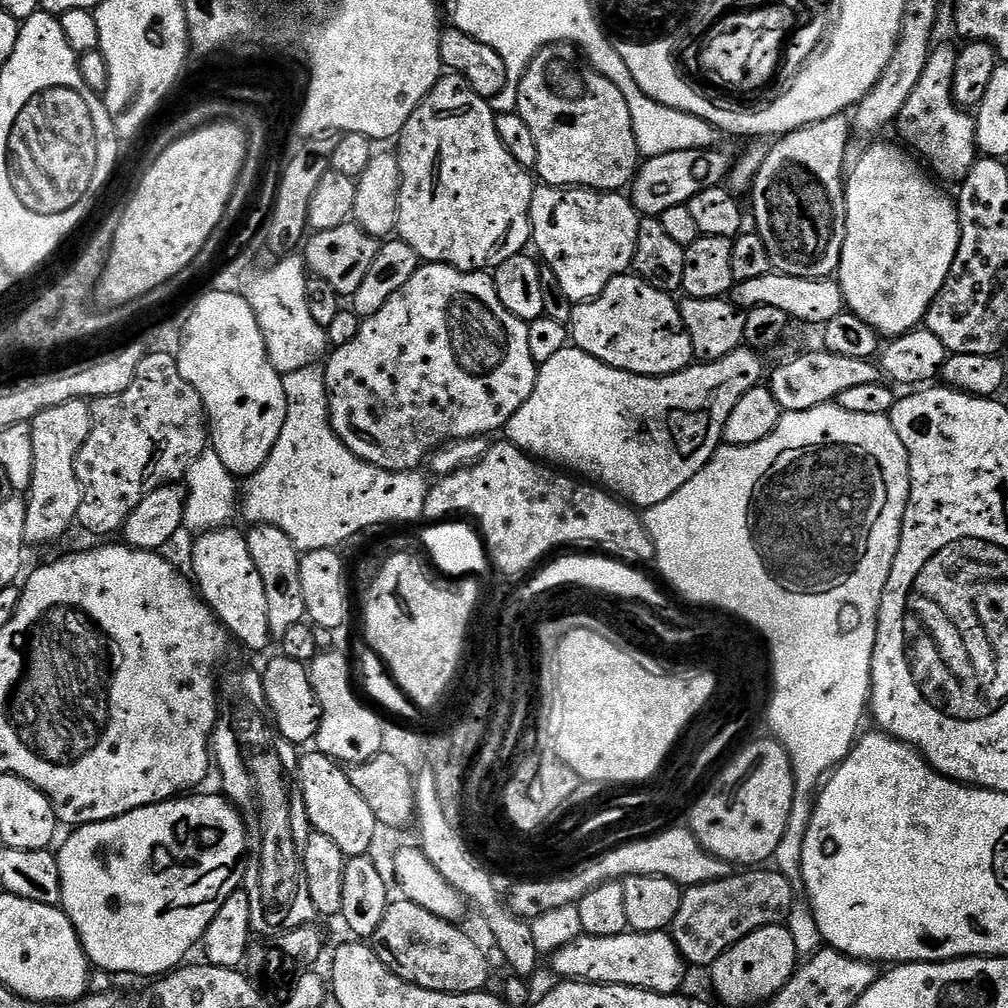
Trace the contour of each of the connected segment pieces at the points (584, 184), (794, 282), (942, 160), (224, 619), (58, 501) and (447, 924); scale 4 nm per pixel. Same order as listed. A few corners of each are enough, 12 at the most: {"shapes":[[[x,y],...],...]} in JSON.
{"shapes":[[[574,44],[536,52],[516,111],[550,188],[620,192],[642,163],[622,90]],[[775,270],[733,284],[745,310],[774,306],[828,324],[846,308],[835,279]],[[937,43],[899,139],[941,181],[978,159],[976,122],[952,97],[957,49]],[[236,526],[195,537],[195,587],[233,641],[274,640],[266,586]],[[87,400],[33,420],[25,545],[52,544],[82,502],[76,455],[92,429]],[[389,903],[370,946],[407,984],[489,987],[483,950],[453,921]]]}

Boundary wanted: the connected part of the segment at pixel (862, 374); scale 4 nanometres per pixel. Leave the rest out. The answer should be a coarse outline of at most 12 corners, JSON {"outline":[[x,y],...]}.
{"outline":[[827,350],[771,369],[784,412],[881,383],[879,363]]}

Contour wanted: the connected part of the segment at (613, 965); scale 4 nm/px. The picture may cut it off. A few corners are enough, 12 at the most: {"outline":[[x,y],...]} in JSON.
{"outline":[[581,934],[557,977],[670,996],[684,984],[671,935]]}

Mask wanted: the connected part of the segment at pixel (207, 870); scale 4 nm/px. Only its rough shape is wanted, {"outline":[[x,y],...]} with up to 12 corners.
{"outline":[[223,794],[81,824],[60,904],[89,965],[159,978],[241,887]]}

